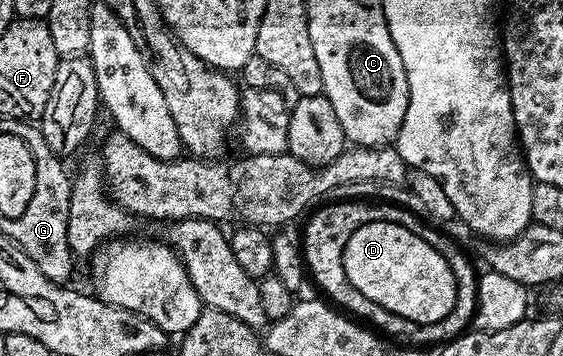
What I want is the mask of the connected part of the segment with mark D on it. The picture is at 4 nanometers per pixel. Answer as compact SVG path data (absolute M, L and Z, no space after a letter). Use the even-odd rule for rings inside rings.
M372 222L360 226L344 246L344 274L364 298L380 305L387 314L433 326L451 310L457 296L457 280L448 262L421 236L403 225Z

